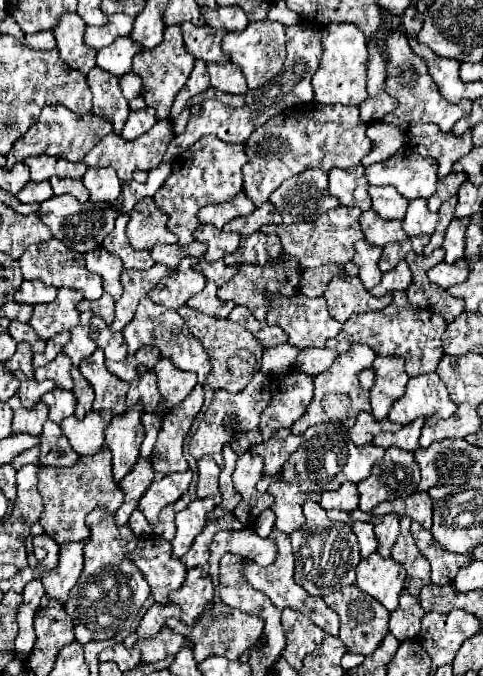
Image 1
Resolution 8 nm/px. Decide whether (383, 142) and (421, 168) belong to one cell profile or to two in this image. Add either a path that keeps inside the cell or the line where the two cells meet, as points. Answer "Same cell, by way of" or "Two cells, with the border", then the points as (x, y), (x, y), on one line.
Two cells, with the border (365, 168), (387, 161), (390, 157), (396, 156), (396, 153), (399, 153), (400, 149), (403, 149), (405, 148), (405, 146), (407, 146)

